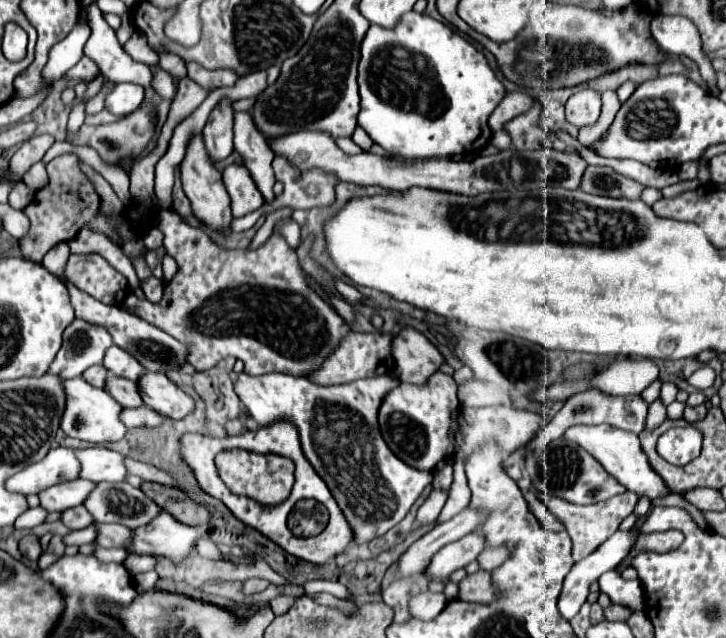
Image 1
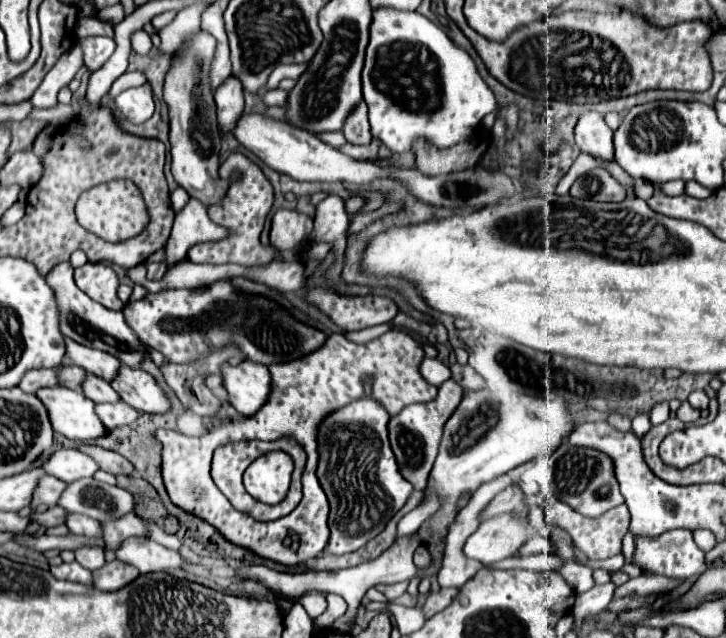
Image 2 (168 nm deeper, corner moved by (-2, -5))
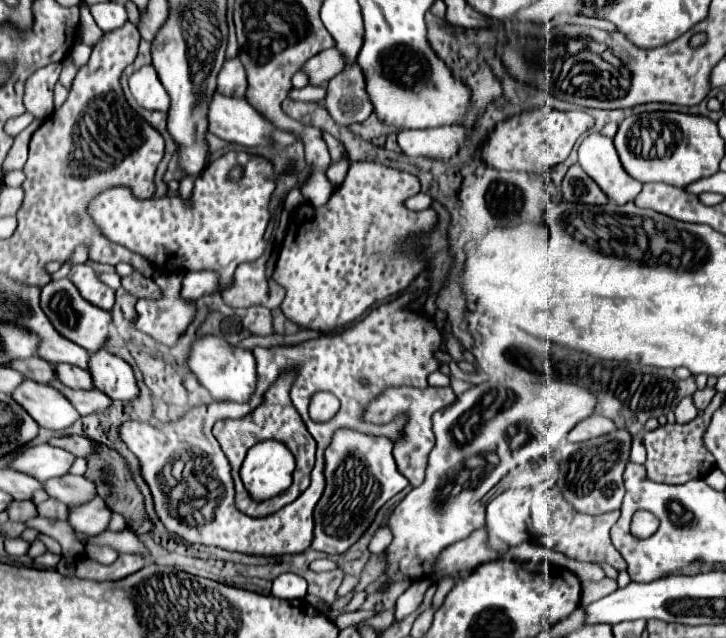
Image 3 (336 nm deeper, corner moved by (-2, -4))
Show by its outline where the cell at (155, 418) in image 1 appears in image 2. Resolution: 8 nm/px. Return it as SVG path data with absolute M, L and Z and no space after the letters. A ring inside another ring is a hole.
M123 401L99 403L95 405L95 413L107 429L115 429L117 425L129 425L129 421L135 421L139 417L139 413Z

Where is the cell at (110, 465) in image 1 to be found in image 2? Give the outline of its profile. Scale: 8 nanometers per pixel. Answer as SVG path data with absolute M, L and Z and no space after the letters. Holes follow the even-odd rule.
M59 449L41 463L41 469L45 469L47 475L53 475L67 483L81 477L93 477L97 463L77 449Z

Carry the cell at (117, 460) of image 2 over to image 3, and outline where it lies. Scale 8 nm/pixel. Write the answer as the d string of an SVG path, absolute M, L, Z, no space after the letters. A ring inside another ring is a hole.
M65 436L65 438L51 438L49 444L53 446L59 446L59 448L65 448L69 450L71 454L75 456L81 456L81 458L89 458L89 454L93 454L97 450L97 446L85 438L85 436Z

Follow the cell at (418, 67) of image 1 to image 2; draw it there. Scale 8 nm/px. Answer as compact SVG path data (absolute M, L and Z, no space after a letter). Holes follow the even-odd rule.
M373 9L371 37L361 73L363 99L369 105L369 123L373 137L381 139L393 153L411 153L417 137L429 139L435 147L445 149L457 145L475 133L475 127L487 113L493 113L497 103L491 89L485 85L473 59L459 49L441 27L417 11Z

